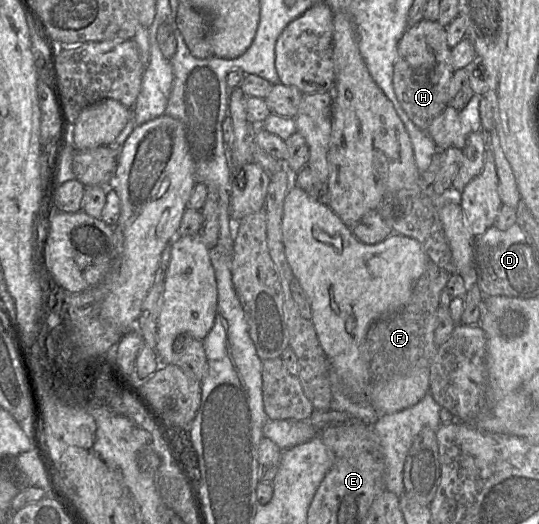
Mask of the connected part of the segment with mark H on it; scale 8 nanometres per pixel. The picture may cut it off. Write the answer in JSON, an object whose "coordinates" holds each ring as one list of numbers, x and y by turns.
{"coordinates":[[422,19,405,31,397,46,393,87,402,108,419,129,426,132,432,121,448,107,448,87,454,70,451,61,451,47,447,42,446,26,437,20]]}

